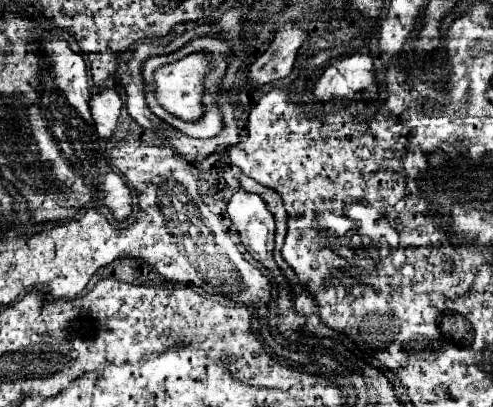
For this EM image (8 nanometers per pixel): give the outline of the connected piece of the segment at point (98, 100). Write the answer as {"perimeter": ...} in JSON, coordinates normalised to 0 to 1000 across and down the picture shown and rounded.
{"perimeter":[[[211,221],[195,236],[187,236],[183,265],[187,265],[187,285],[191,285],[199,334],[207,344],[223,344],[231,319],[235,319],[243,265],[247,265],[243,236],[231,221]]]}

